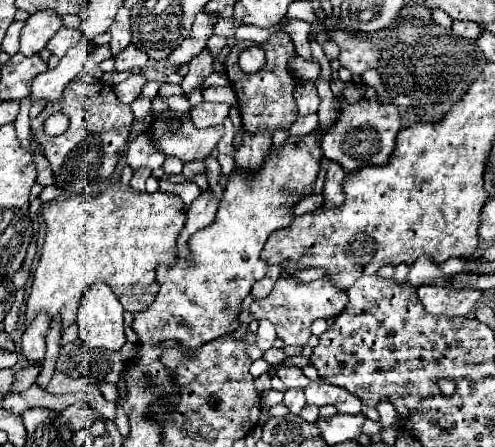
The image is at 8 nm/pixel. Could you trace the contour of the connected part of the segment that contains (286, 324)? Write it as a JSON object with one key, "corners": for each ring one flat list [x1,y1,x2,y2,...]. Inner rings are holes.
{"corners":[[281,277,271,295,267,299,257,299,251,305,251,313,255,319,269,319,275,329,277,337,285,341,285,345,301,345,305,347,311,337,311,325,315,319,333,319,343,311,347,305,347,293,343,289,337,289,327,279,311,281,311,283,299,283,293,277]]}

